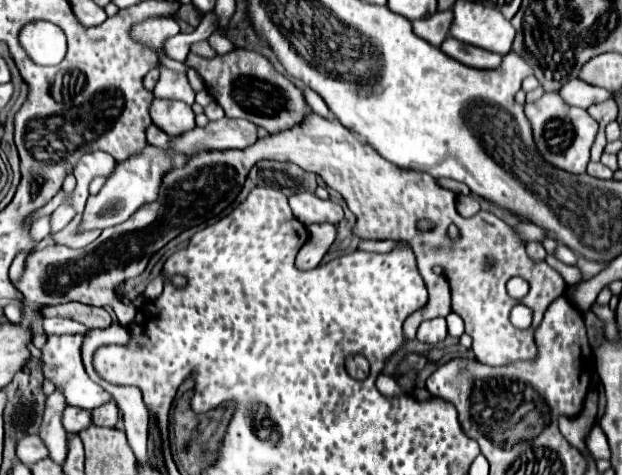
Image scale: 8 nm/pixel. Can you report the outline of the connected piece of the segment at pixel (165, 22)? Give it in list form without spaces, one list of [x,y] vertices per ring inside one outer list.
[[[154,17],[154,19],[142,21],[140,25],[134,25],[130,33],[132,33],[132,37],[134,37],[136,41],[140,41],[140,43],[152,47],[152,49],[156,49],[158,55],[160,55],[160,61],[162,61],[166,67],[176,69],[176,71],[186,71],[186,65],[164,57],[164,51],[162,51],[162,43],[166,41],[166,37],[172,37],[172,35],[180,33],[178,23],[176,23],[172,17]]]

